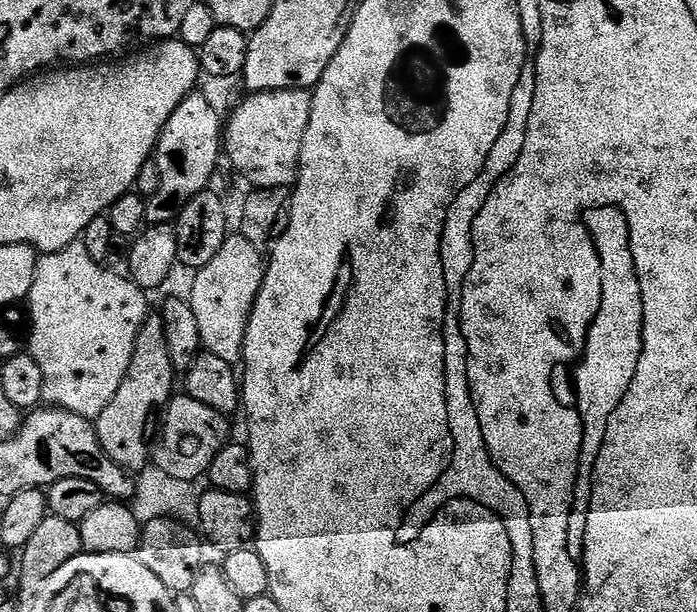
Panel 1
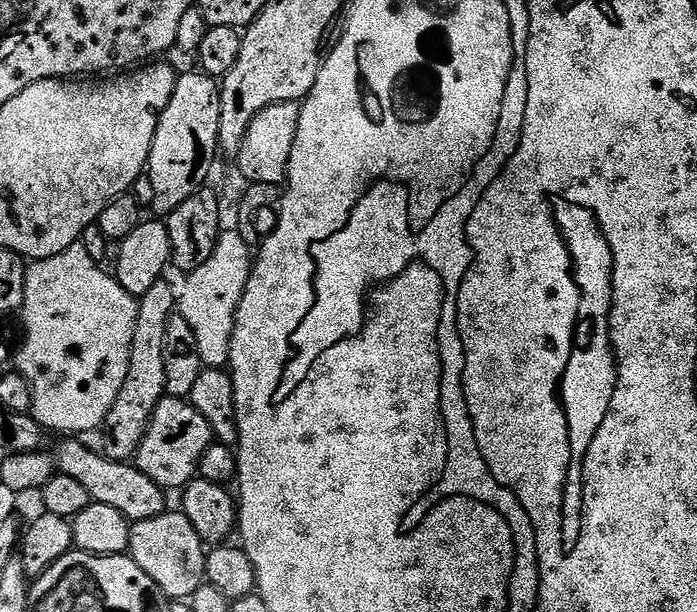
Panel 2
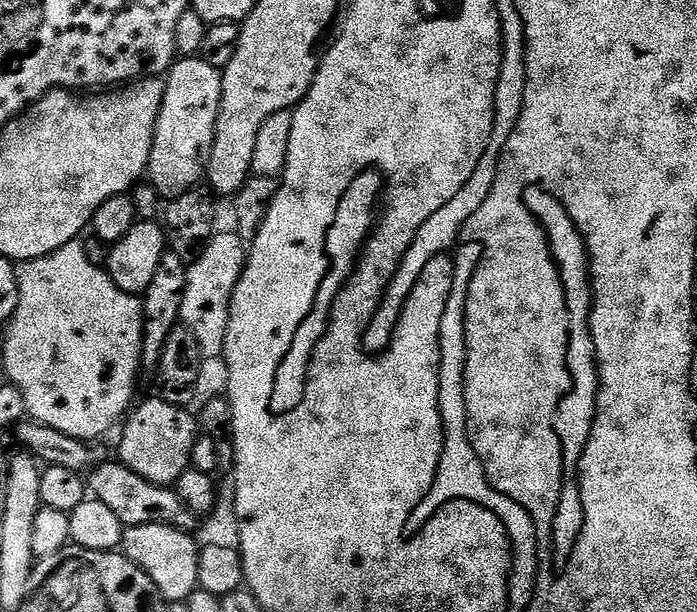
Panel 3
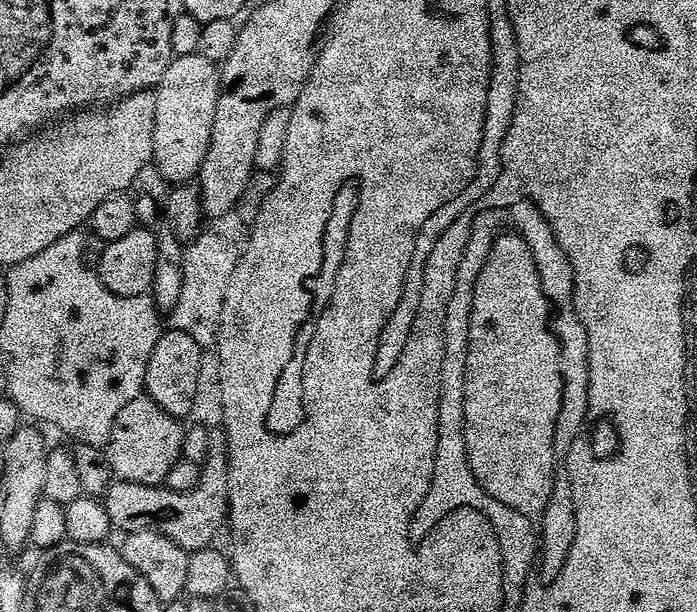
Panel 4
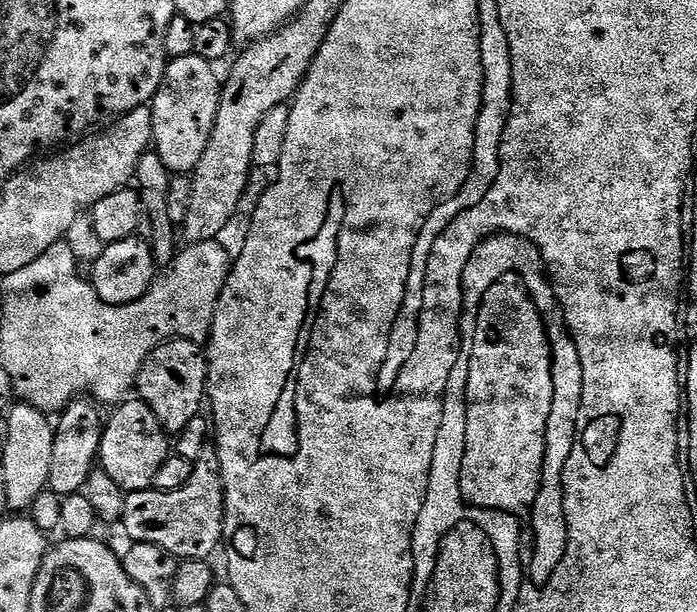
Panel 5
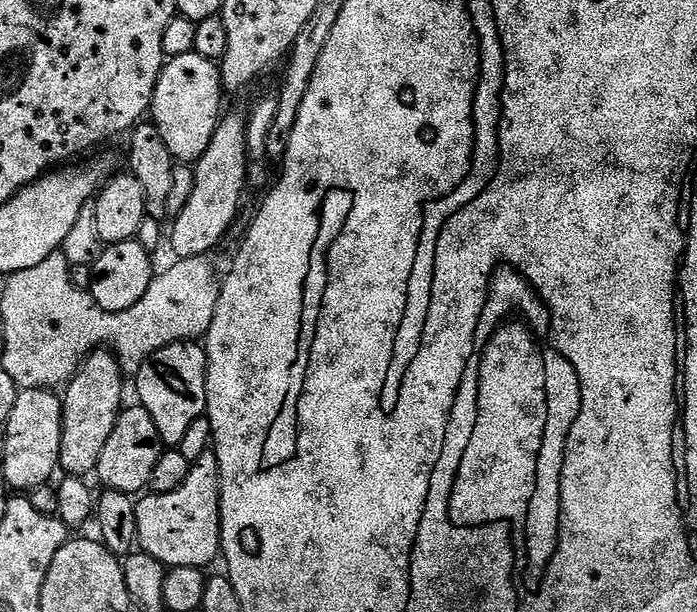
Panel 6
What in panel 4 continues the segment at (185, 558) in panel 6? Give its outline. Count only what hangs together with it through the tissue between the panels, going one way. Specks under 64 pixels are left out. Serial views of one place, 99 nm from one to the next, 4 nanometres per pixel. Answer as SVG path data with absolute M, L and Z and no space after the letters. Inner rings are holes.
M216 426L210 431L210 454L208 463L203 465L200 473L200 481L194 490L189 492L171 492L166 486L151 488L150 486L138 486L137 484L126 484L114 482L110 486L108 495L103 497L104 509L110 514L110 522L113 529L120 528L124 534L133 532L152 531L164 535L170 541L176 543L186 553L197 552L203 548L213 547L217 543L216 535L225 531L226 521L230 513L228 503L230 502L230 450L228 449L228 433L223 427Z

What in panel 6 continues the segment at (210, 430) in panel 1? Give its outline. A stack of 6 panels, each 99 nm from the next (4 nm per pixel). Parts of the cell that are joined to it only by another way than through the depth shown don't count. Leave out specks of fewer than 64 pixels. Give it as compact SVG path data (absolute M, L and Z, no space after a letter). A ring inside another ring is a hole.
M125 407L114 426L114 434L110 434L106 447L102 450L102 458L98 458L95 475L100 476L105 489L129 494L143 493L148 488L150 473L158 462L162 451L158 426L154 426L154 418L144 408Z

